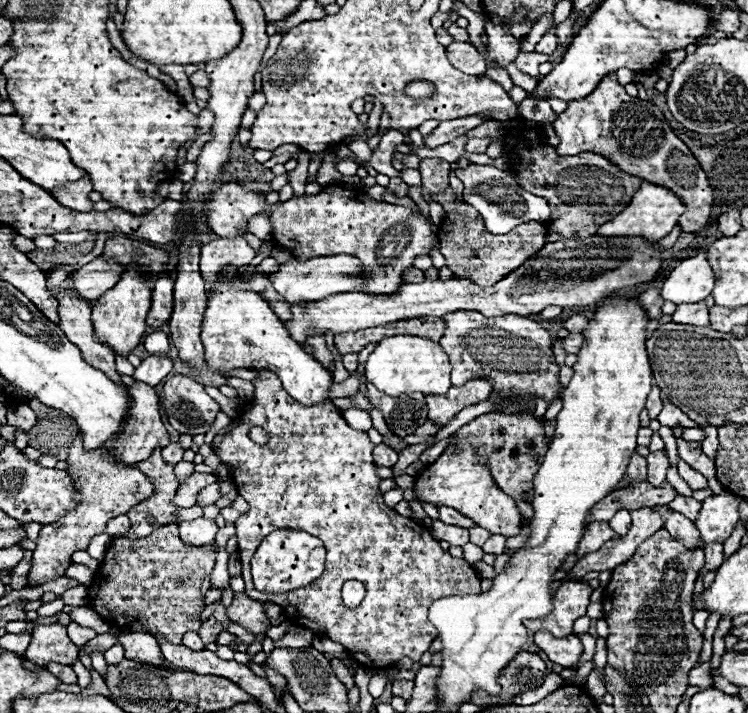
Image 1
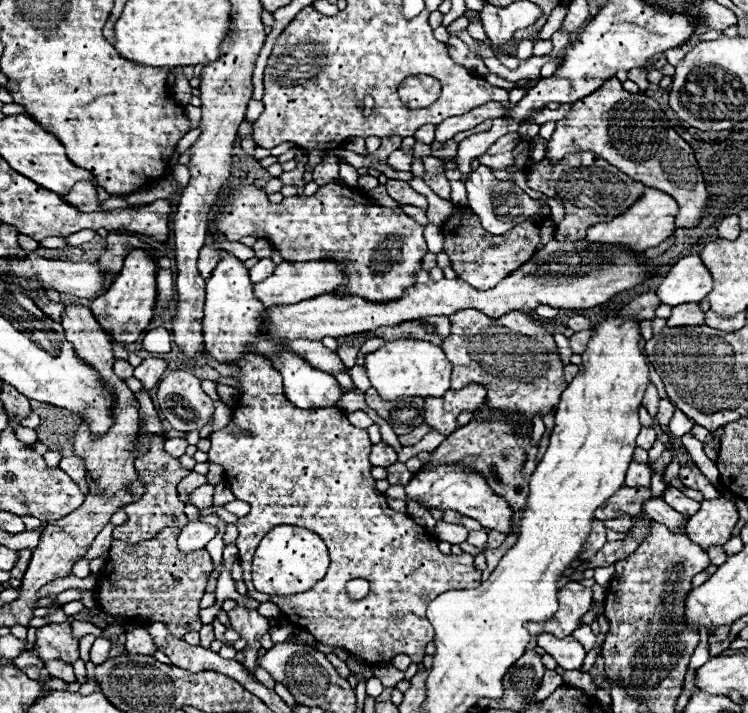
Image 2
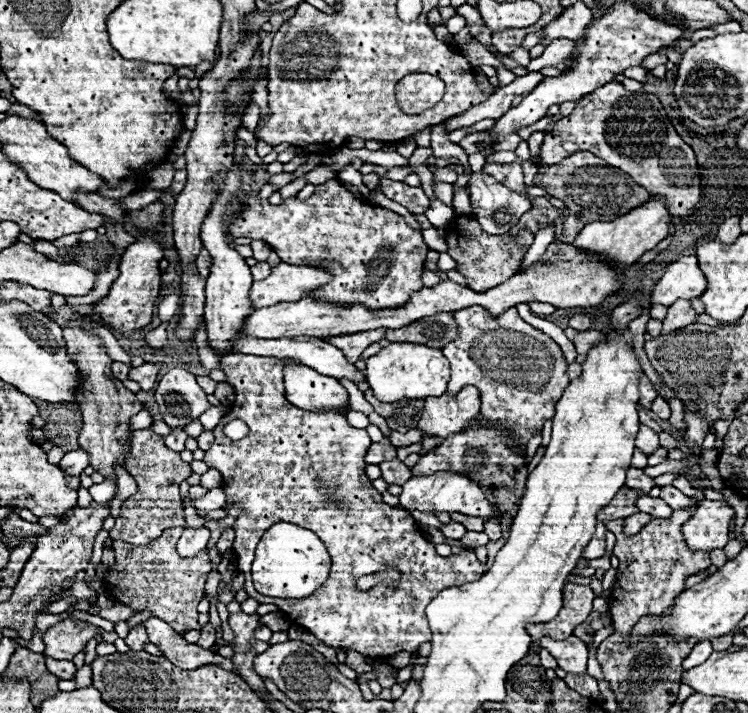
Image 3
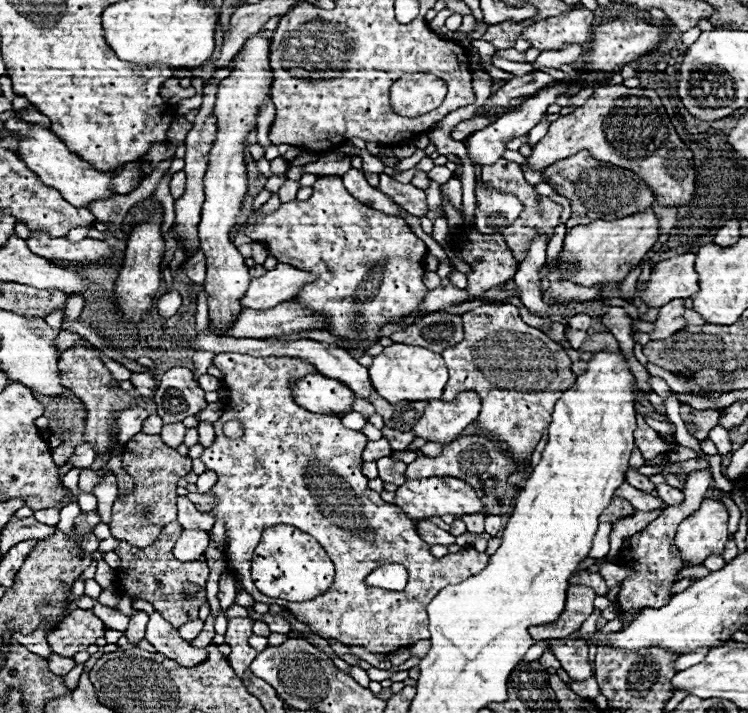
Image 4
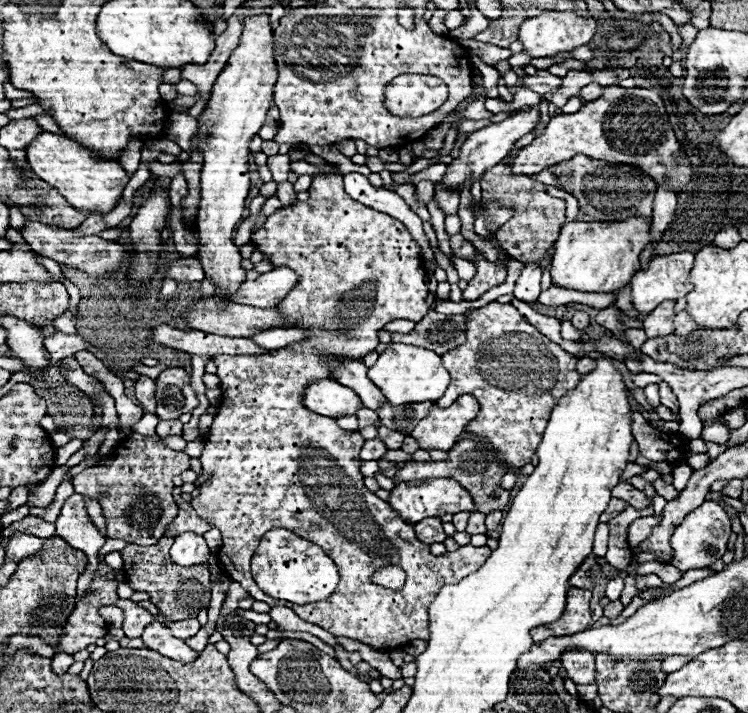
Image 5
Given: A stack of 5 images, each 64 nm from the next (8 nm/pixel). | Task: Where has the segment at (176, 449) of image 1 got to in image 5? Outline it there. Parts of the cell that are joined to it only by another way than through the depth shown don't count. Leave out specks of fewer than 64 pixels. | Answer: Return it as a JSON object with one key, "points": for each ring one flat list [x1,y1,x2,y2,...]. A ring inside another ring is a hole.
{"points":[[160,420,156,426,158,436,168,436,168,434,182,434,182,422,180,420]]}

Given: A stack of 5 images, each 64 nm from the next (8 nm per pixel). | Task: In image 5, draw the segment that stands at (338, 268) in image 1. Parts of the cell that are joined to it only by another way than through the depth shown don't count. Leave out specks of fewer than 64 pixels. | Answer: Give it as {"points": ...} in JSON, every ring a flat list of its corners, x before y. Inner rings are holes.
{"points":[[274,268,266,274,260,274,252,282,242,282,240,290,228,294,236,304,248,304,254,308,272,308,280,302,294,286,298,278,290,268]]}

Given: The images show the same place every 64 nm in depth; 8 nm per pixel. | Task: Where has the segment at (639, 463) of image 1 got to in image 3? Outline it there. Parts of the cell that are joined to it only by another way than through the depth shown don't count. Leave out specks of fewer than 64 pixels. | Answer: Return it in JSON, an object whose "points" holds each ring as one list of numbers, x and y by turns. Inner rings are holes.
{"points":[[630,468,630,470,628,470,628,476,626,476,626,486,648,494,656,484,654,484,654,480,652,480,650,476,646,476,640,468]]}

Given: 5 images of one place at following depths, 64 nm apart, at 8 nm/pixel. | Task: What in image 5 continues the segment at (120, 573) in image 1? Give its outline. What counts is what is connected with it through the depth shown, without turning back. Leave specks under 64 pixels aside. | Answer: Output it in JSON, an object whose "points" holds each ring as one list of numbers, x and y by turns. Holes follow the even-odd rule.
{"points":[[162,538,152,548,140,548,136,544,128,544,122,550,124,558,122,572,128,576,128,584,136,592,150,592,152,602,164,616,168,616,170,620,190,620,198,616,198,610,208,608,210,604,210,570,206,566,180,568,178,564,172,564,168,556,172,540,174,538]]}

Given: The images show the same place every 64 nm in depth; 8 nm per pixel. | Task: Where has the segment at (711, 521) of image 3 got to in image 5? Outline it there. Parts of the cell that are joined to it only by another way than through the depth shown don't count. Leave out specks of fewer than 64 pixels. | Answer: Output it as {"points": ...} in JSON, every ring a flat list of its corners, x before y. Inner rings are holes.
{"points":[[706,500,702,506,698,506,694,512,690,512,682,520,682,524,674,530,674,534,670,538,670,544,674,550,670,564,682,572,686,572,690,568,708,568,718,558,722,558,722,554,726,552,726,542,728,542,730,534,732,534,732,526,730,526,730,516,726,514,726,510,718,502]]}

